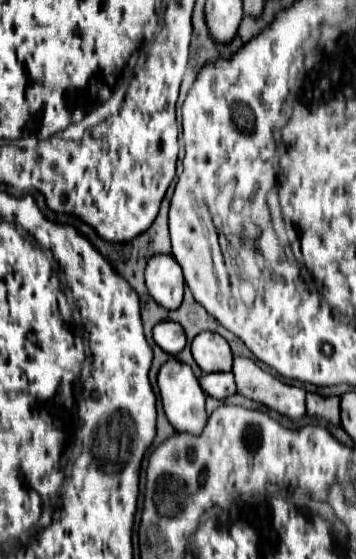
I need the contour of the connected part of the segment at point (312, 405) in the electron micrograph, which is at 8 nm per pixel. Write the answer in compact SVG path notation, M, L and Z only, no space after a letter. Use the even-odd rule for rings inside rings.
M308 393L306 407L308 415L322 417L334 425L340 425L340 397L322 397L316 393Z

